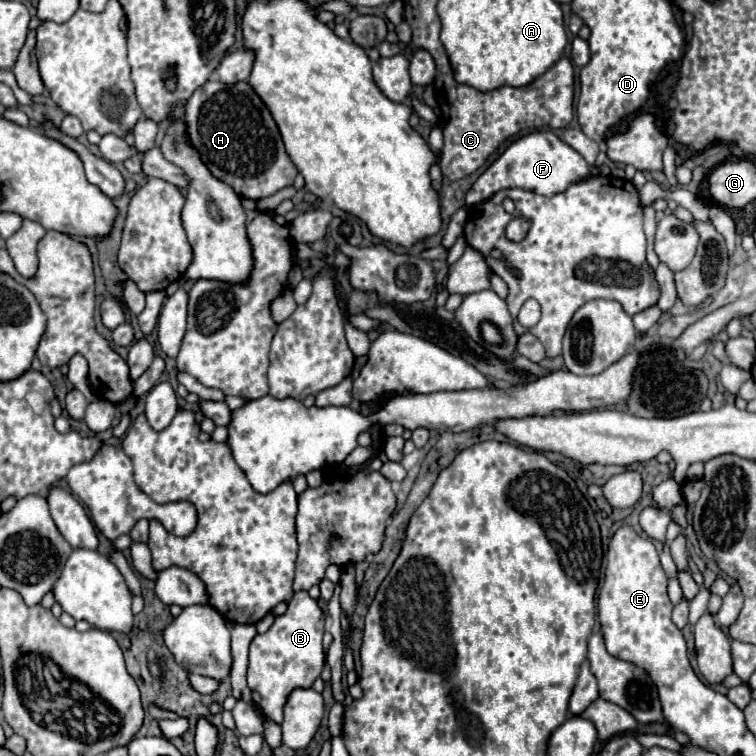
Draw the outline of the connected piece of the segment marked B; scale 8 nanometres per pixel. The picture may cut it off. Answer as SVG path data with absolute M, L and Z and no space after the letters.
M298 591L288 603L288 611L276 617L266 633L256 635L252 639L248 663L248 687L252 691L252 699L276 723L280 723L282 719L282 707L286 703L288 693L296 687L312 687L314 679L322 673L326 661L322 635L324 635L324 611L306 591Z

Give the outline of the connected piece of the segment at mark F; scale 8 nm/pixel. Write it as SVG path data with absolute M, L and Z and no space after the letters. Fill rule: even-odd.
M534 131L520 139L516 139L470 187L465 196L465 205L471 207L490 199L496 191L508 187L520 187L526 191L534 191L538 195L550 197L560 191L566 191L568 185L586 179L590 173L588 163L580 159L580 153L572 151L556 133L552 131Z

